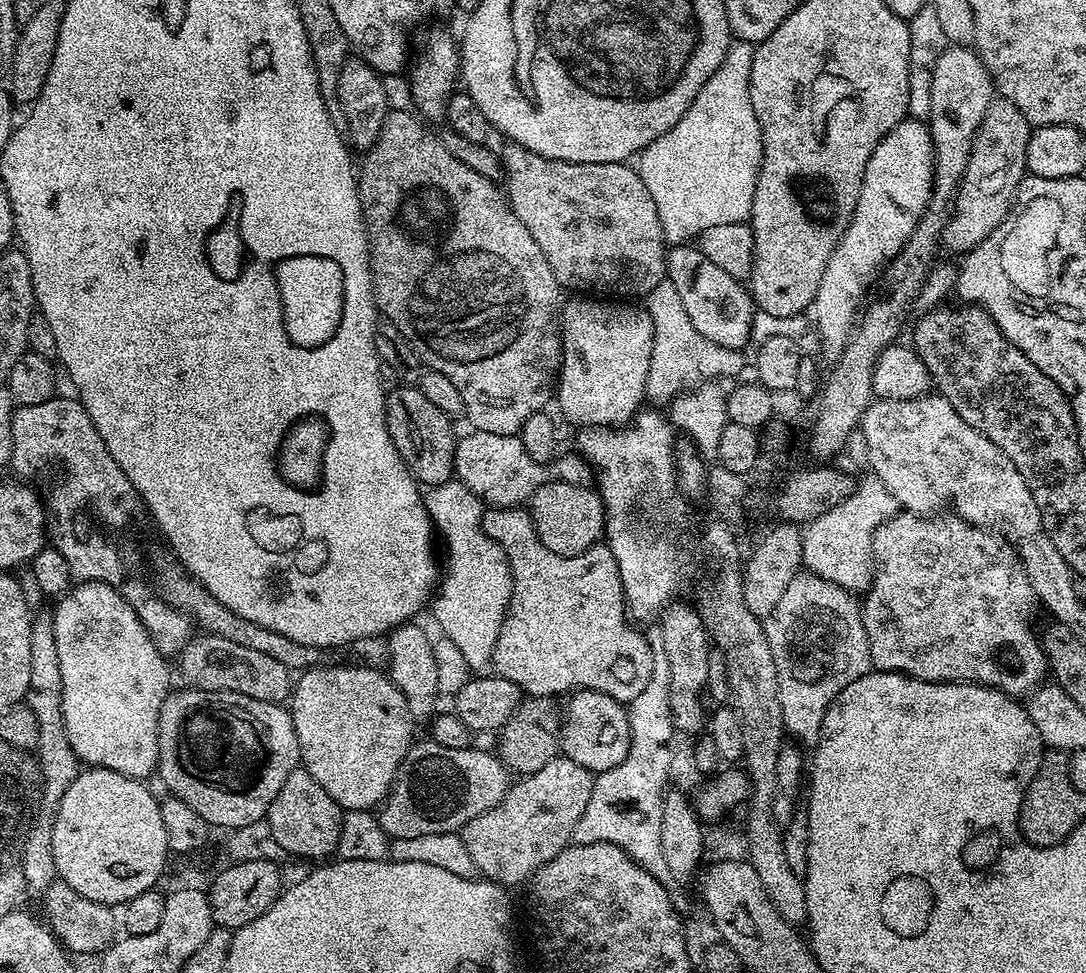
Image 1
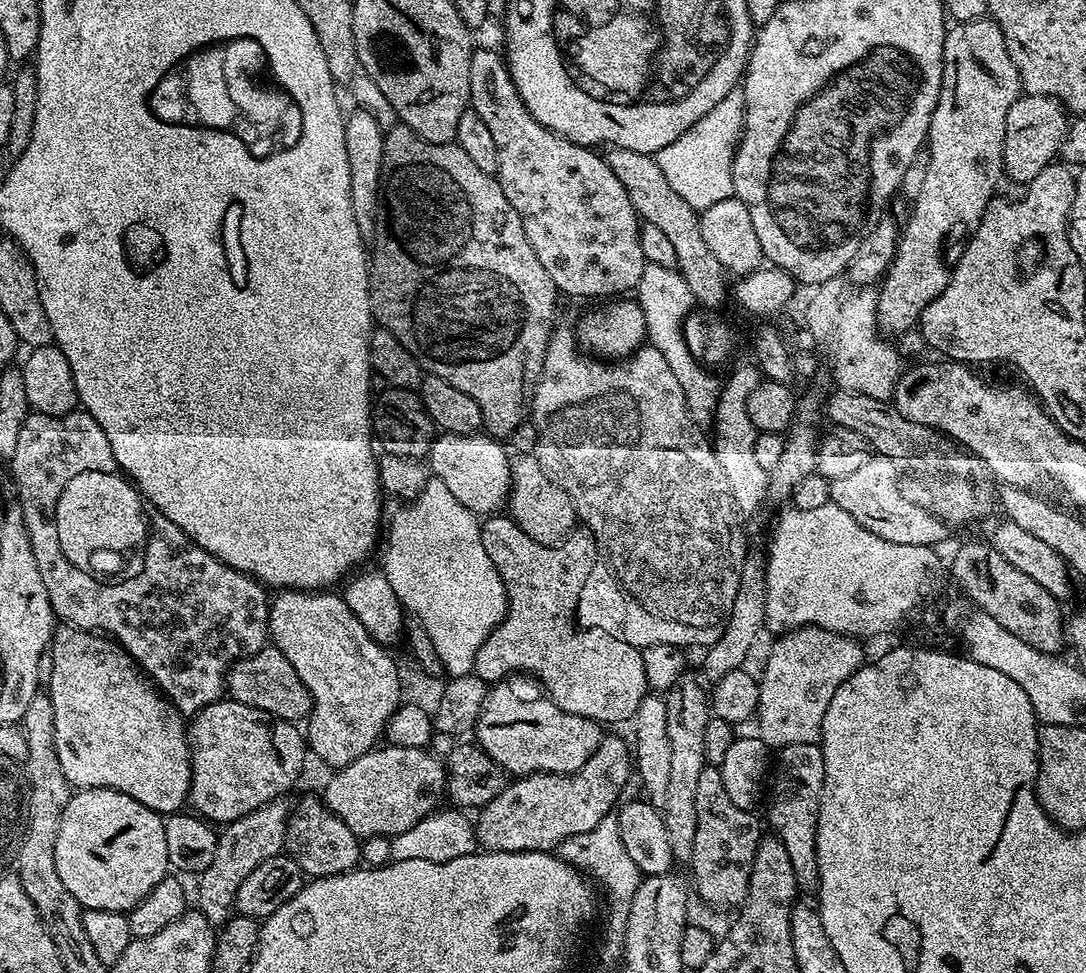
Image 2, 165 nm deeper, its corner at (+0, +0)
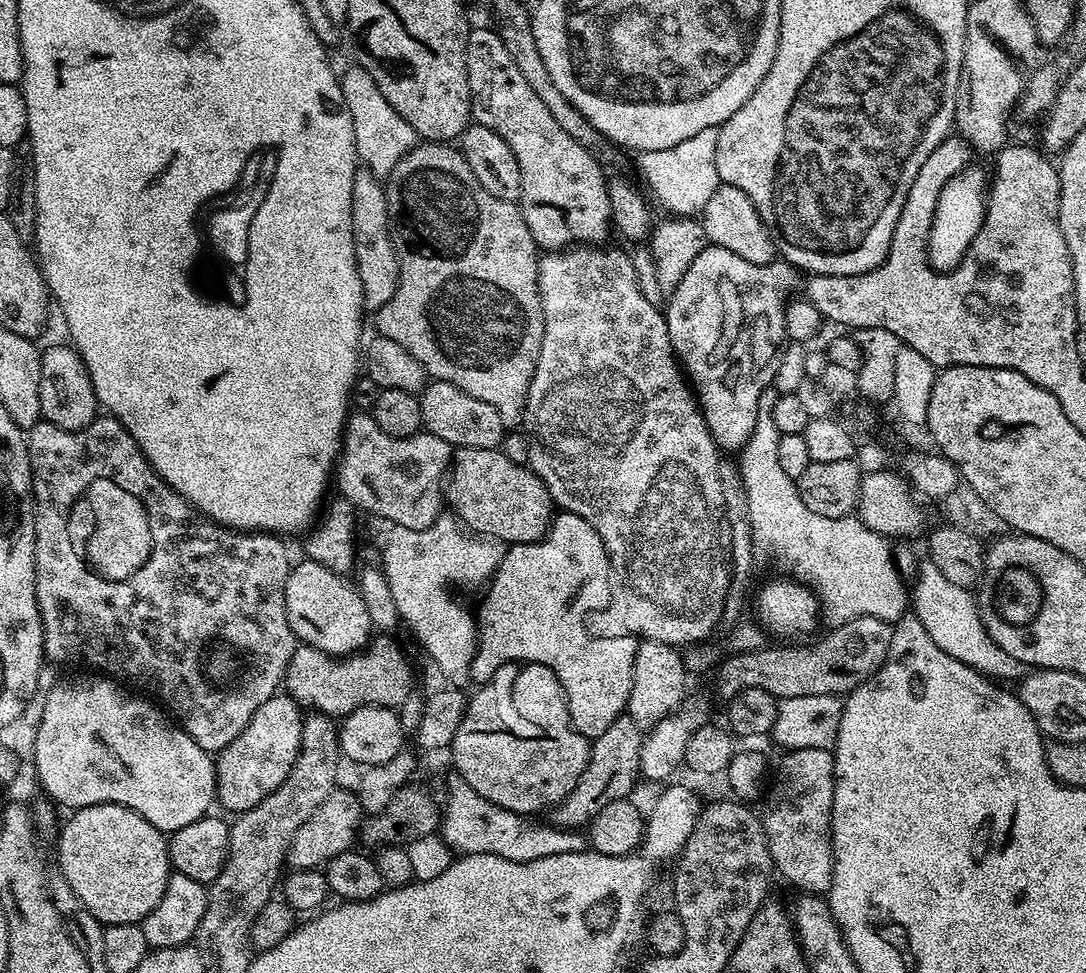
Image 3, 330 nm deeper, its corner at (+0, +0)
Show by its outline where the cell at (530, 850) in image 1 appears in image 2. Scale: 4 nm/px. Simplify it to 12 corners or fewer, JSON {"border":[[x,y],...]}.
{"border":[[634,757],[513,779],[474,820],[490,852],[552,852],[617,807]]}

